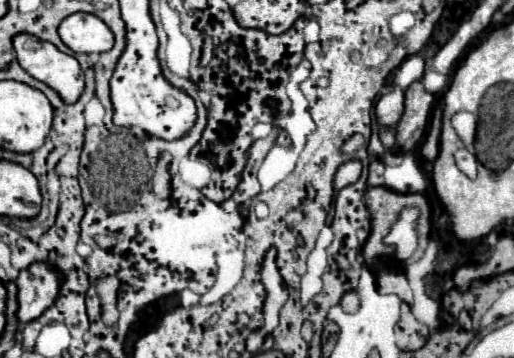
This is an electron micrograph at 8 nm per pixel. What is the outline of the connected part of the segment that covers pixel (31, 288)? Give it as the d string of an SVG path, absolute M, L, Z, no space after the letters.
M36 262L34 266L28 266L20 272L18 280L18 322L26 324L36 320L46 308L54 304L54 298L60 290L60 278L56 270L50 270L50 266L42 266L42 262Z

